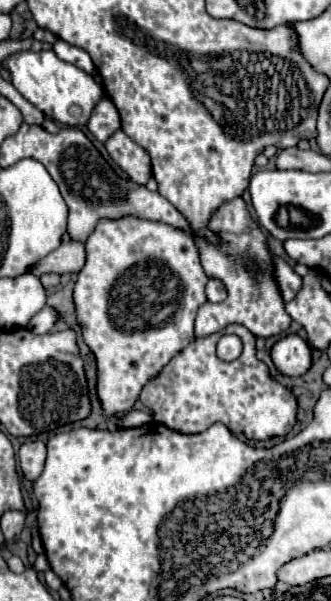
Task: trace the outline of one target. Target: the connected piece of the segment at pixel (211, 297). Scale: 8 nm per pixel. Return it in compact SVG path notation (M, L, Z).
M209 279L207 283L207 289L205 289L205 295L207 295L207 301L211 303L221 303L225 297L227 297L227 291L225 291L225 285L217 279Z

